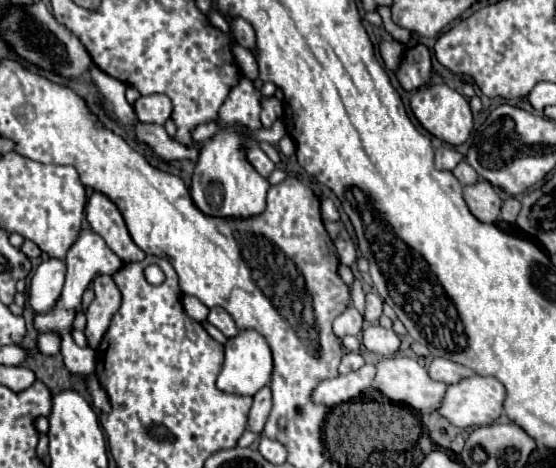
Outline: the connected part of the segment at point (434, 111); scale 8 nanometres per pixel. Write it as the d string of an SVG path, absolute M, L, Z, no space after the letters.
M446 84L440 86L428 86L428 88L420 88L412 94L410 98L410 108L414 112L414 116L418 118L418 122L436 138L440 138L442 142L448 142L452 146L460 146L464 144L472 132L472 112L468 106L468 100L464 96L460 96L456 90L448 88Z

